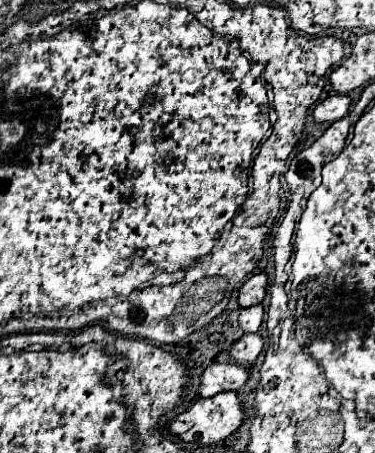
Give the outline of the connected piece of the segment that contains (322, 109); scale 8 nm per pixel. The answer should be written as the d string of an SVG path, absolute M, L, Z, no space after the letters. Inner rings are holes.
M332 95L332 97L324 99L324 101L320 101L314 107L312 115L314 115L316 121L334 123L334 121L342 119L348 113L348 107L350 107L350 97L348 95Z

